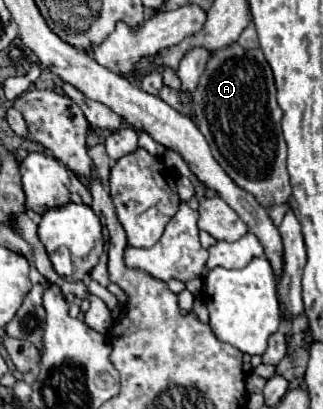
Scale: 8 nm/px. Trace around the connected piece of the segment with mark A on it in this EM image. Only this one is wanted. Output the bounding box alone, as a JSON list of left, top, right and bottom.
[163,42,291,206]

